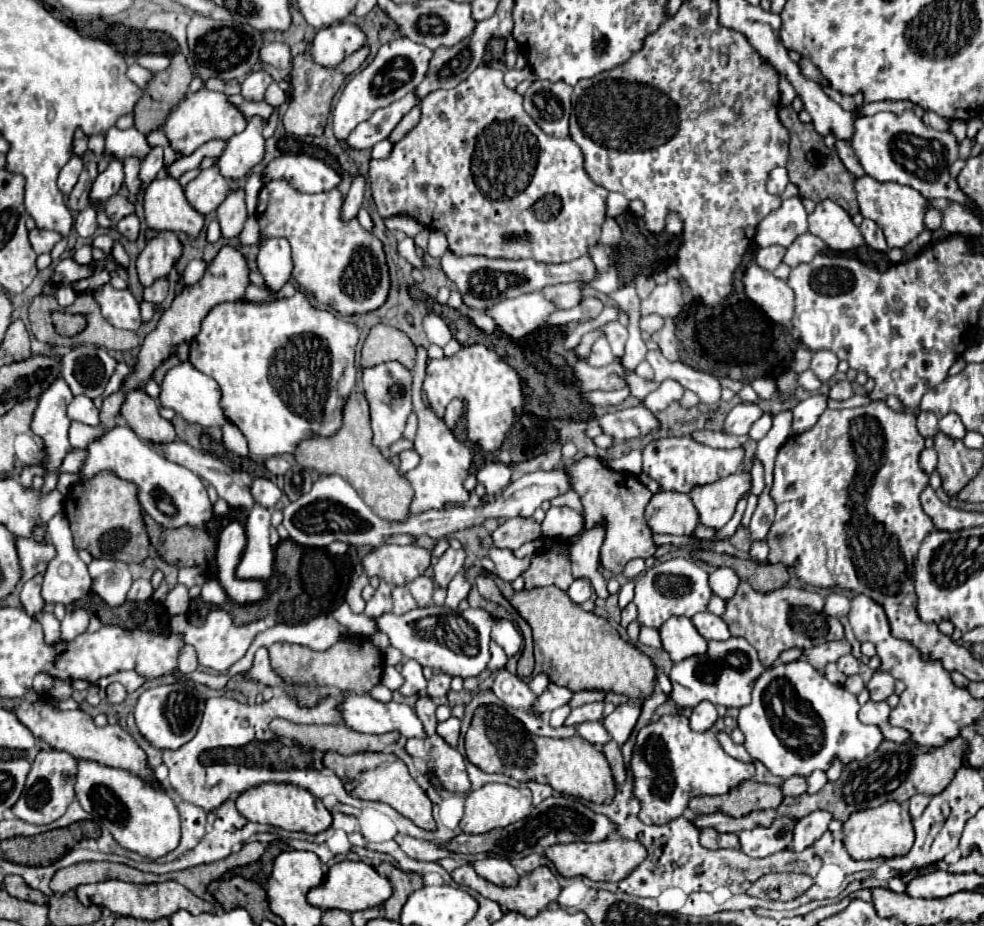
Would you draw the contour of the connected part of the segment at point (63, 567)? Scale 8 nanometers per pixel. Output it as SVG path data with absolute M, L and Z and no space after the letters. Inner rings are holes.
M58 513L50 519L50 525L48 525L48 535L46 535L54 547L56 547L56 557L50 561L46 573L44 573L44 583L42 583L42 597L46 603L50 605L56 605L56 603L62 603L62 605L70 605L78 599L84 599L90 591L90 585L92 585L92 579L90 579L90 573L88 573L88 565L78 557L78 551L72 543L72 533L70 533L70 527L68 527L68 521L64 517L64 513Z

